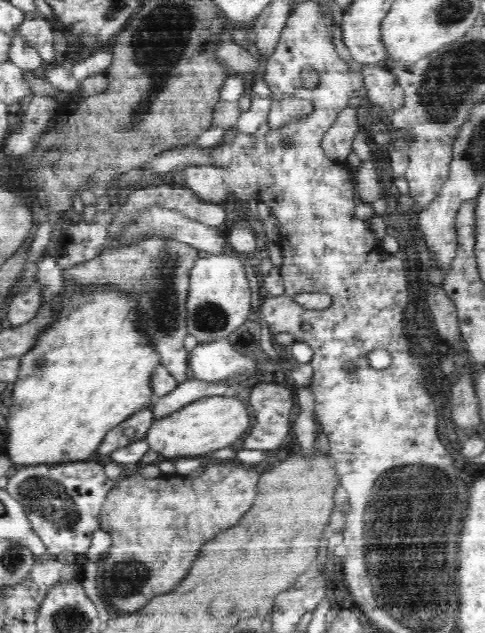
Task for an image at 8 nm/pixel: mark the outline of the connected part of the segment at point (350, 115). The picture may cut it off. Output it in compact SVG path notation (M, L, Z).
M349 105L339 113L336 123L325 133L320 145L332 159L346 158L353 150L352 142L358 127L358 109Z

